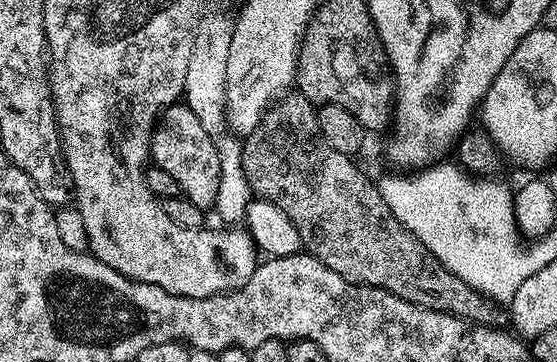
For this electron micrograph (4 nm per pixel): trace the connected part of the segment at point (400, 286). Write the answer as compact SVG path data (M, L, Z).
M290 92L280 100L273 103L271 109L261 119L261 123L255 128L255 132L251 132L245 139L242 145L242 162L243 172L246 173L246 178L250 182L252 193L257 198L266 198L271 204L275 204L279 208L283 208L283 212L287 212L299 231L301 245L306 253L312 255L313 258L319 259L333 272L338 272L348 282L354 282L357 286L378 286L387 292L391 292L395 296L399 296L403 300L407 300L411 304L419 304L423 308L431 308L439 312L447 312L456 318L463 318L466 322L472 322L479 326L496 326L504 327L507 322L507 314L498 303L491 301L489 298L484 298L482 294L475 288L471 288L467 284L467 280L459 280L459 276L455 276L455 272L451 272L445 267L424 244L416 238L404 224L393 215L391 208L387 208L387 200L383 200L383 196L379 192L377 182L374 179L369 179L359 167L356 166L354 159L350 155L343 152L335 152L335 148L331 148L331 144L327 144L327 140L323 140L323 136L319 132L319 120L317 119L317 110L314 103L300 92Z

